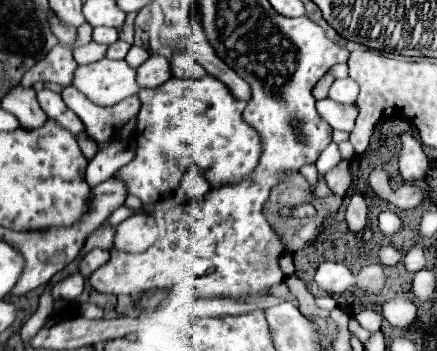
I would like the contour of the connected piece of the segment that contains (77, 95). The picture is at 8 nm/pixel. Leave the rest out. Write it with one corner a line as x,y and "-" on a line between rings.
67,86
63,88
61,98
67,107
81,119
89,137
99,145
107,142
129,118
137,116
139,112
137,96
131,96
129,100
123,100
121,104
107,108
93,104
77,88

